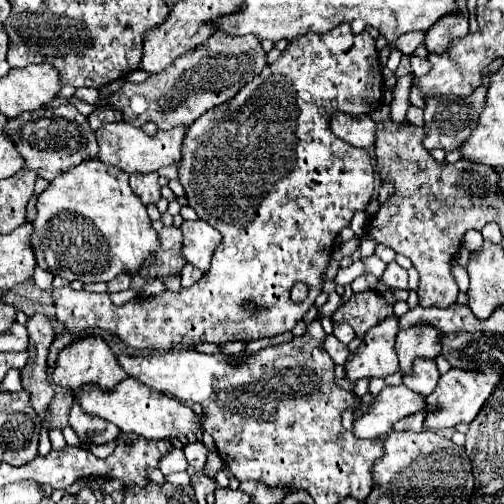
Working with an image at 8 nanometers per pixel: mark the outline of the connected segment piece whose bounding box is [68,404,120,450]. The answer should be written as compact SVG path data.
M78 404L72 406L68 424L70 424L70 428L78 434L80 442L86 446L84 450L88 450L88 446L106 444L106 442L114 440L114 438L118 436L118 432L120 432L114 424L82 412L82 408L80 408Z

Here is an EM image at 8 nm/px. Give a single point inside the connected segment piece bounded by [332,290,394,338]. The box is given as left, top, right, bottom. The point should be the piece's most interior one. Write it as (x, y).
(365, 309)

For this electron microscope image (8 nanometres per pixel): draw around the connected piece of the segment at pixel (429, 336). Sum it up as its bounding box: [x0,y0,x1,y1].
[396,326,440,376]

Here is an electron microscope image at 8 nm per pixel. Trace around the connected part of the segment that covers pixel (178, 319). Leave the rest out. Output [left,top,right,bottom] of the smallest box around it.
[52,24,384,352]

